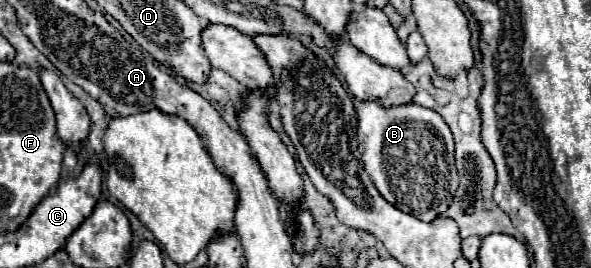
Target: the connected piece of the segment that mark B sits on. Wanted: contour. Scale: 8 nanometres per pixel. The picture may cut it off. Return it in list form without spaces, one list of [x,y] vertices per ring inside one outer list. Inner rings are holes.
[[[361,101],[355,105],[355,113],[361,157],[377,191],[391,205],[421,221],[439,217],[453,203],[459,185],[453,137],[443,117],[417,103],[383,107],[379,101]]]

